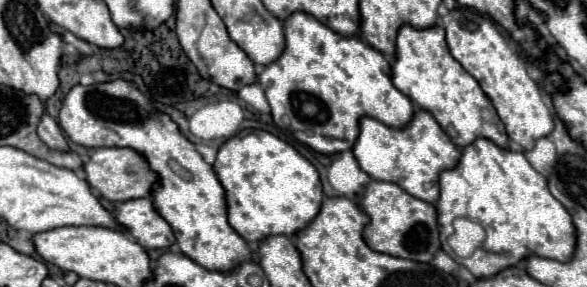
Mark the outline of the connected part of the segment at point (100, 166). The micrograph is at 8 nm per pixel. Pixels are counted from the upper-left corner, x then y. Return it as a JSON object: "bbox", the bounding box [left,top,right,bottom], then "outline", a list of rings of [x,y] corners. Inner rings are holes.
{"bbox":[82,147,156,201],"outline":[[[120,147],[94,149],[92,155],[84,161],[82,171],[86,175],[88,185],[108,201],[128,201],[138,197],[150,197],[152,183],[156,181],[156,175],[148,169],[148,163],[144,161],[142,155],[138,155],[132,149],[120,149]]]}

